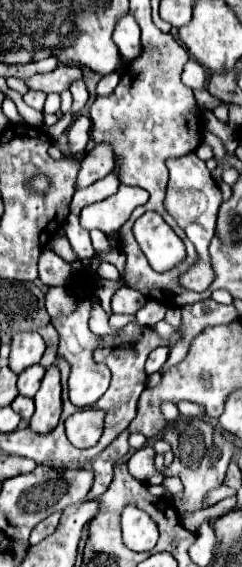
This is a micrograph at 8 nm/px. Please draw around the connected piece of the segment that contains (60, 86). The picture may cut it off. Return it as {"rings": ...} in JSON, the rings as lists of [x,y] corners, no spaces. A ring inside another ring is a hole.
{"rings":[[[58,64],[56,70],[52,72],[46,72],[46,74],[34,74],[34,76],[28,76],[24,78],[26,86],[30,90],[40,90],[40,92],[62,92],[66,90],[74,80],[82,78],[82,70],[74,64]]]}

